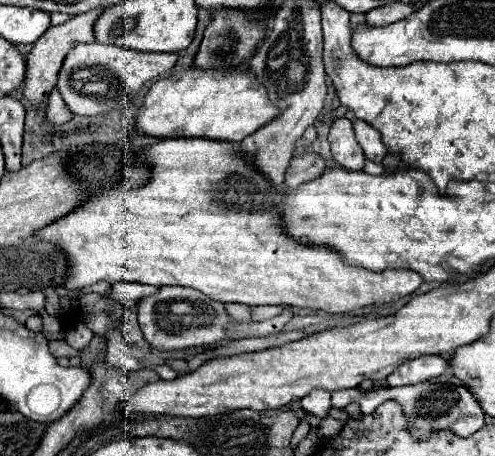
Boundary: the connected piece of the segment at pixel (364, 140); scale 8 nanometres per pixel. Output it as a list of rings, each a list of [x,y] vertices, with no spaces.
[[[358,119],[354,121],[354,131],[356,131],[358,143],[362,145],[362,149],[366,153],[366,159],[370,159],[374,163],[382,163],[382,159],[386,155],[386,147],[380,139],[380,133],[374,127],[370,127],[368,123],[358,121]]]

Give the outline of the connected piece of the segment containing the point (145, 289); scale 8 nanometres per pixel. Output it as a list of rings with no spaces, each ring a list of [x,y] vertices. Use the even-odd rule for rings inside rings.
[[[118,283],[110,287],[110,297],[120,303],[128,303],[128,307],[136,307],[144,297],[156,293],[154,285],[140,285],[140,283]]]

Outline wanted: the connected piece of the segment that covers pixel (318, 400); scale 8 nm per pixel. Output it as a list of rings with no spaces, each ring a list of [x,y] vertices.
[[[326,391],[308,393],[306,397],[302,397],[300,405],[302,405],[302,409],[306,409],[308,413],[312,413],[316,417],[324,417],[326,411],[330,409],[330,393],[326,393]]]

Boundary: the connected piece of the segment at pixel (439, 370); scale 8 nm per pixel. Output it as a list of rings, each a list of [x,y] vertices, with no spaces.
[[[416,357],[414,361],[406,361],[388,377],[388,387],[402,387],[402,385],[414,385],[422,381],[430,381],[432,377],[442,375],[448,369],[446,357]]]

